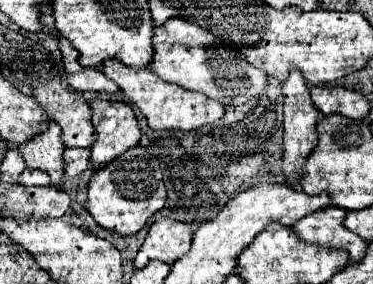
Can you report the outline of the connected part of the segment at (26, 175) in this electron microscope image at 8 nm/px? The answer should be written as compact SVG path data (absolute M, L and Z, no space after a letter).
M26 168L18 176L18 184L24 184L24 186L48 186L50 178L42 170L30 170L30 168Z

